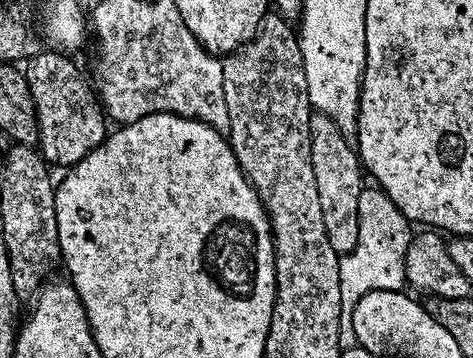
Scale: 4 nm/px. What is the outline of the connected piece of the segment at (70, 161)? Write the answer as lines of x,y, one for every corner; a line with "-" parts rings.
49,50
53,52
37,52
29,60
29,65
24,65
23,71
25,73
25,78
27,80
27,86
31,90
31,98
33,99
33,105
37,111
37,144
39,145
39,152
41,156
45,158
50,165
55,166
58,164
61,167
61,170
68,170
82,160
87,154
91,154
91,150
95,150
95,146
99,146
102,142
105,141
107,135
107,113
99,103
98,97
95,95
94,89
91,87
90,81
89,84
87,81
81,77
81,72
77,69
76,64
67,56
64,51
61,50

